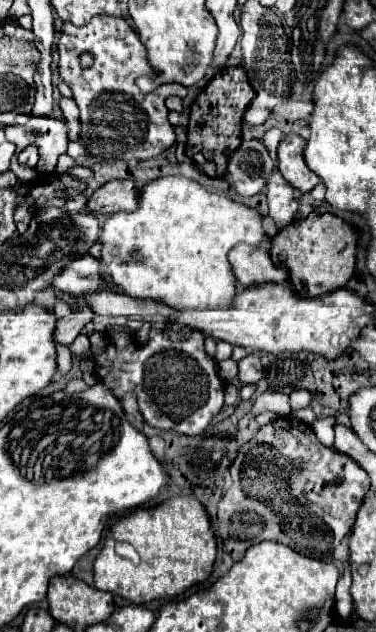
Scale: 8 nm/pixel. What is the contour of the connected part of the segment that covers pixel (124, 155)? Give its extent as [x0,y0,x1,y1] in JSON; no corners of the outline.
[58,17,186,161]

